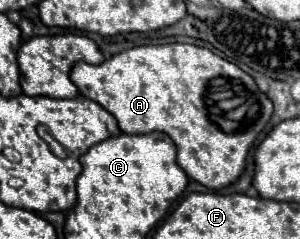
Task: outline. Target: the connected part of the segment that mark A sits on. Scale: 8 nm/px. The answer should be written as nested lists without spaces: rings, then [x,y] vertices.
[[[187,43],[141,45],[117,53],[101,65],[77,63],[71,71],[71,81],[79,87],[81,95],[105,107],[117,119],[123,133],[167,133],[177,145],[177,163],[181,169],[207,189],[223,189],[243,175],[249,149],[273,115],[271,99],[259,91],[251,75],[213,51]]]

